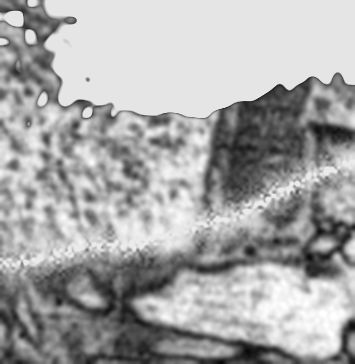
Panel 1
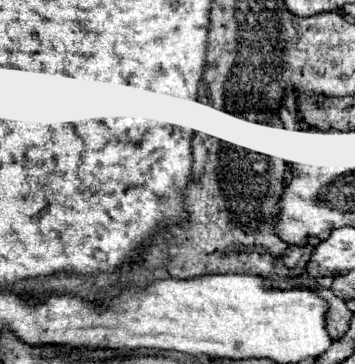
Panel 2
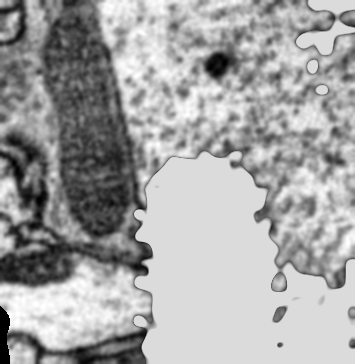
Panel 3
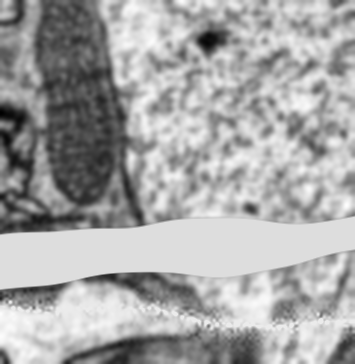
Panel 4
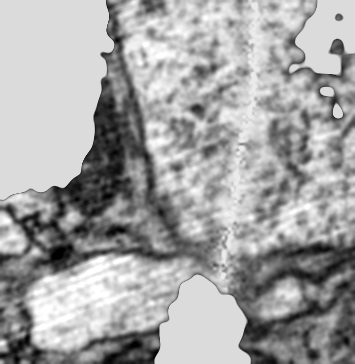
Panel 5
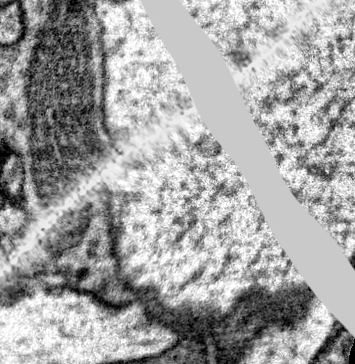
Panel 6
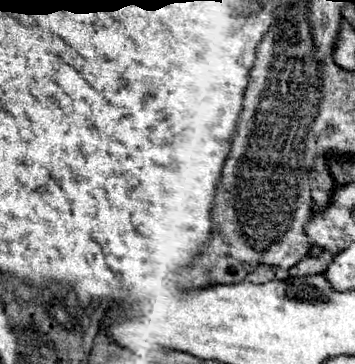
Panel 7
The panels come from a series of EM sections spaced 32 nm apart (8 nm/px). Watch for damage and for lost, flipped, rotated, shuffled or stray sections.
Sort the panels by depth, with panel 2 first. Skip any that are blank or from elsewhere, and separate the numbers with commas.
2, 5, 1, 7, 6, 4, 3

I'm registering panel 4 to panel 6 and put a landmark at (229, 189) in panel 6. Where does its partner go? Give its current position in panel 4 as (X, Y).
(245, 138)

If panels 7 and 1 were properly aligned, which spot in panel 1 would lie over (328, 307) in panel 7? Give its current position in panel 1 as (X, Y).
(350, 281)

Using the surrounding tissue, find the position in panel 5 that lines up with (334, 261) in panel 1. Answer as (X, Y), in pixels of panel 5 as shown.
(35, 254)

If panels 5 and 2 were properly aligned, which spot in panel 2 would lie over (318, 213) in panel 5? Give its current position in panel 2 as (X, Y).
(23, 254)

